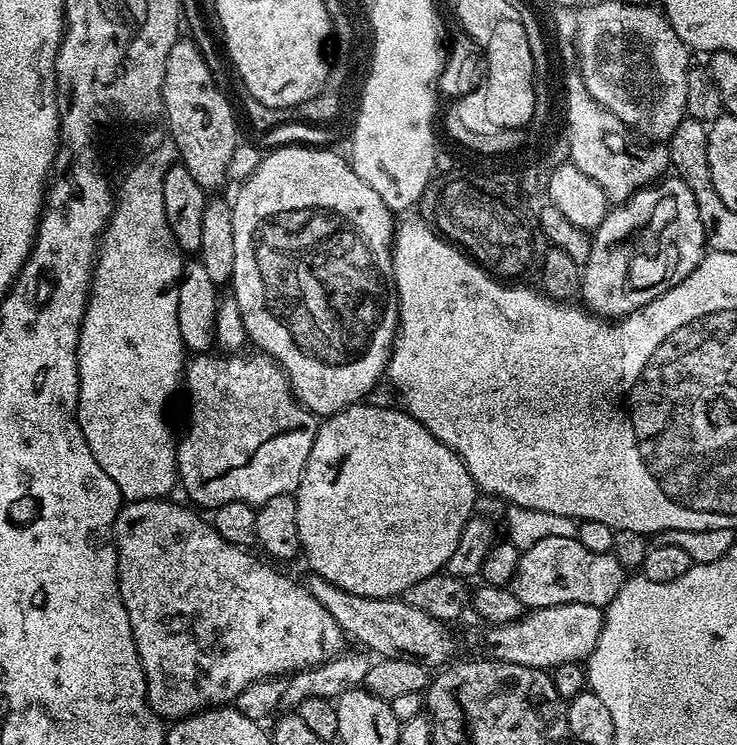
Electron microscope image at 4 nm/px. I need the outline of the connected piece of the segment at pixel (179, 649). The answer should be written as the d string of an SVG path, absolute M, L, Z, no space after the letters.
M161 498L159 500L134 500L125 503L121 507L120 513L116 516L116 527L114 529L114 535L116 538L116 556L120 559L120 597L122 602L126 606L126 614L130 618L130 626L132 627L132 633L134 634L134 642L136 643L136 649L140 655L140 661L144 667L144 677L148 683L148 703L151 704L152 709L155 710L156 715L161 718L167 718L167 716L172 716L171 718L183 718L185 716L193 715L197 712L205 711L213 706L224 706L229 702L235 701L238 694L242 694L242 690L246 690L246 686L250 686L250 682L255 680L261 680L267 676L282 676L287 677L289 674L295 674L303 670L303 668L316 668L320 664L324 664L327 660L332 660L335 656L340 655L341 652L345 651L346 648L346 637L344 631L338 626L338 622L334 622L334 618L330 618L330 610L326 610L326 606L322 606L322 602L318 602L318 598L314 598L314 594L310 594L310 590L303 583L300 584L296 580L291 580L288 576L283 576L276 567L271 563L263 564L259 560L261 557L259 555L251 556L251 551L240 548L236 544L231 544L226 542L226 538L222 538L216 533L216 529L212 527L211 523L207 519L204 520L199 516L201 513L199 511L193 510L191 507L183 508L180 504L171 504L171 499Z

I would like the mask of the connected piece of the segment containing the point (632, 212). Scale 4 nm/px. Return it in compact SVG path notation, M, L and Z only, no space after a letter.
M669 175L663 182L640 188L629 200L615 205L594 230L588 261L582 265L579 295L581 299L584 298L583 307L601 318L626 317L639 308L645 308L651 300L658 298L666 290L678 286L678 282L685 280L700 265L705 255L702 218L698 214L694 194L690 194L690 186L686 186L686 182L679 176Z

